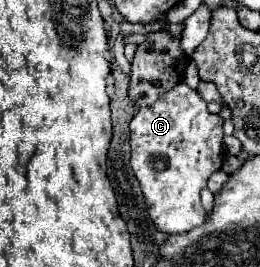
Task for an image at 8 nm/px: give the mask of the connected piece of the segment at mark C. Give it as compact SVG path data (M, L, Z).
M185 82L177 84L171 92L163 94L157 104L139 108L129 126L129 146L131 146L131 168L141 184L145 208L151 222L165 234L183 234L205 222L203 204L199 192L207 186L207 178L223 164L223 120L209 114L207 102L191 90Z

